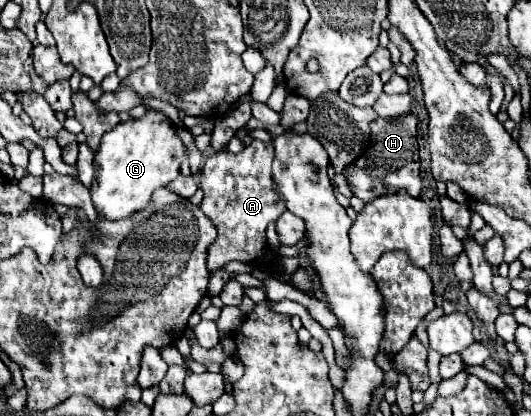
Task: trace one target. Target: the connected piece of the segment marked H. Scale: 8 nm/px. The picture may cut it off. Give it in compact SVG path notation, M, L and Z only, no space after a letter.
M404 115L400 119L376 119L370 123L372 129L372 145L370 149L352 163L344 175L350 181L350 187L356 197L364 203L374 201L384 193L396 193L404 189L412 197L420 197L422 191L422 177L420 177L420 159L418 159L418 119L414 115Z

